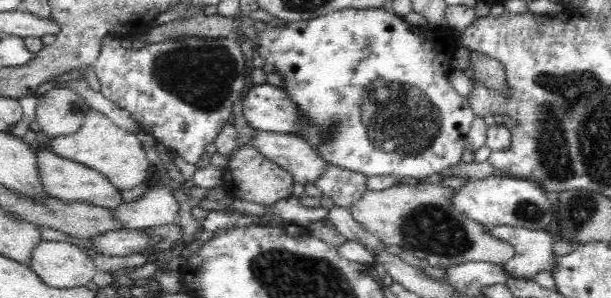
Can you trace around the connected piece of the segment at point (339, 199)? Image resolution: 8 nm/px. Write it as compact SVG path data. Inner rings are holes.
M326 165L322 174L314 179L313 185L322 196L331 198L336 206L349 208L367 191L366 179L360 173L345 171L336 165Z

